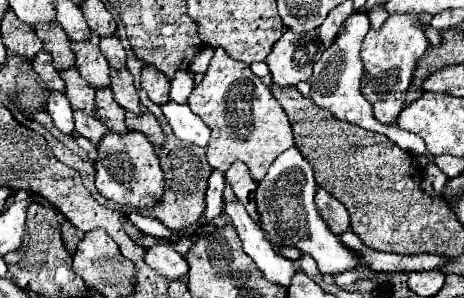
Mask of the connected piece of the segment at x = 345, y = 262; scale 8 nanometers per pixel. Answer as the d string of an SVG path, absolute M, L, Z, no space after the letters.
M297 147L287 149L281 153L269 167L267 175L259 181L255 191L255 203L259 213L259 227L269 239L273 247L295 247L307 255L311 255L321 273L345 273L357 269L357 259L353 251L349 251L345 245L341 245L339 237L325 227L323 219L317 215L315 207L315 177L311 165L303 159L303 155L297 151Z

